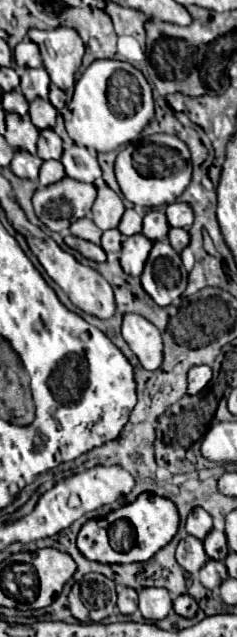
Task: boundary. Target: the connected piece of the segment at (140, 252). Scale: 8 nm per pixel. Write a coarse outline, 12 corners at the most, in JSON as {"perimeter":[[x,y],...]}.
{"perimeter":[[143,234],[123,238],[121,268],[141,276],[151,246]]}

